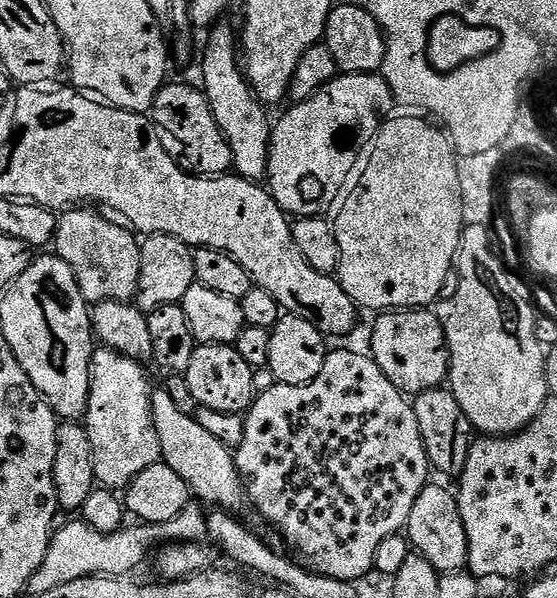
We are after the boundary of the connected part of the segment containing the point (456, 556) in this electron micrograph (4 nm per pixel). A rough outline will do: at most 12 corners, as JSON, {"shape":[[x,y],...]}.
{"shape":[[456,493],[417,494],[405,535],[441,574],[467,568]]}

